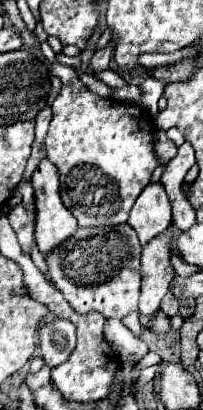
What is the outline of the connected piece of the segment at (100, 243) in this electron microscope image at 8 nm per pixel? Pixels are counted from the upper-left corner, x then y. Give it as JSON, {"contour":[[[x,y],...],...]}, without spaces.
{"contour":[[[118,224],[118,228],[76,228],[76,232],[70,236],[70,240],[66,240],[66,244],[62,244],[62,248],[54,248],[54,252],[46,256],[48,276],[78,314],[88,314],[96,310],[106,318],[120,320],[128,312],[138,308],[140,250],[142,248],[140,248],[138,236],[128,224]]]}

